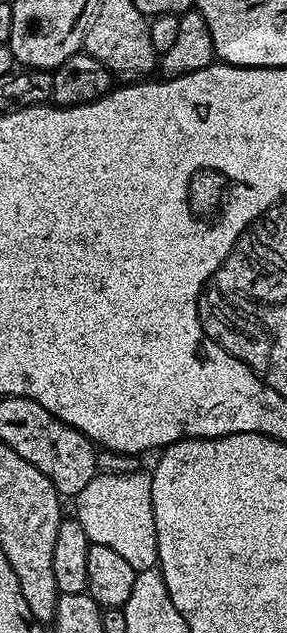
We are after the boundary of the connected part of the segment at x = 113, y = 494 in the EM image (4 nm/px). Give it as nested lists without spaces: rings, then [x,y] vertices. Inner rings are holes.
[[[97,473],[95,477],[89,481],[81,492],[76,494],[75,503],[77,503],[77,513],[75,519],[81,523],[82,530],[85,531],[86,537],[92,544],[110,547],[113,551],[117,551],[117,555],[124,556],[125,561],[129,563],[135,572],[149,570],[158,564],[159,552],[157,551],[157,535],[156,535],[156,521],[153,519],[153,505],[152,505],[152,481],[150,474],[144,473]]]

